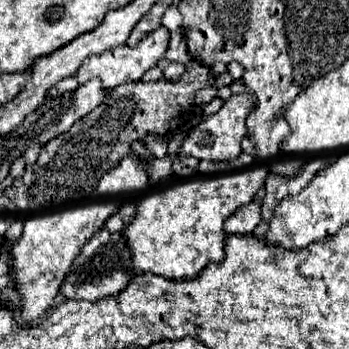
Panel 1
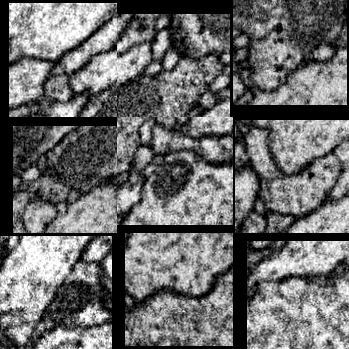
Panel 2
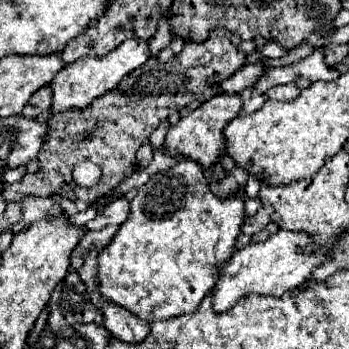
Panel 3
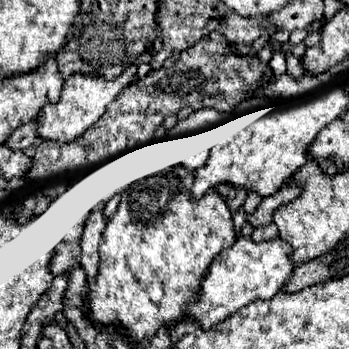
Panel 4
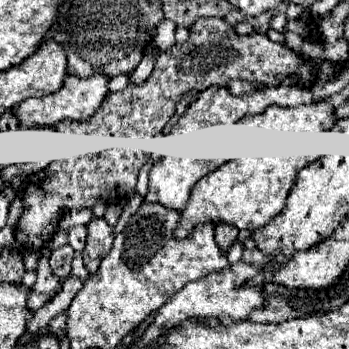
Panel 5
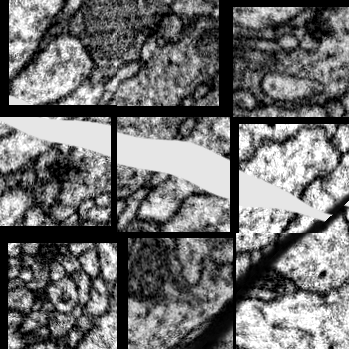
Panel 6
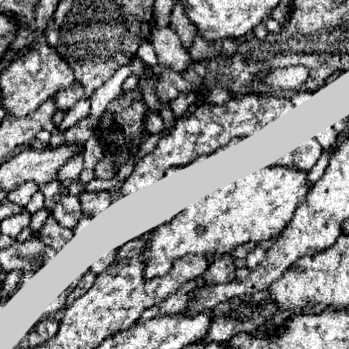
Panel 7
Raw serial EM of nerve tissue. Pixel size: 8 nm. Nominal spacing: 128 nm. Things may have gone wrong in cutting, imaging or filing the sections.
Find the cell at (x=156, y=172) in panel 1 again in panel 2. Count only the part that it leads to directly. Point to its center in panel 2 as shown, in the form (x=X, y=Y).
(x=144, y=157)

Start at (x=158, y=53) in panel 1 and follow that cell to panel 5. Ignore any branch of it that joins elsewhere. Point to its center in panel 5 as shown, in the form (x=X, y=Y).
(x=79, y=97)

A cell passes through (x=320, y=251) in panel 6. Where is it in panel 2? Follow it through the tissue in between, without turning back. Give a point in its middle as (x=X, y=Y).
(x=297, y=195)

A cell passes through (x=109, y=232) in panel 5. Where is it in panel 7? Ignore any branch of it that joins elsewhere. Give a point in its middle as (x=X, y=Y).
(x=98, y=203)

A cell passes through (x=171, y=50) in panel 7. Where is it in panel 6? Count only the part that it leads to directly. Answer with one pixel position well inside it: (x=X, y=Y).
(x=170, y=28)

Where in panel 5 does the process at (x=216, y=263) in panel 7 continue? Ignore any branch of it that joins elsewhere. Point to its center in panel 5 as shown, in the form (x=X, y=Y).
(x=225, y=235)

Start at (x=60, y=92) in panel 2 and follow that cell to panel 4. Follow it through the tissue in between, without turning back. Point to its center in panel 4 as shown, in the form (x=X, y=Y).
(x=22, y=139)

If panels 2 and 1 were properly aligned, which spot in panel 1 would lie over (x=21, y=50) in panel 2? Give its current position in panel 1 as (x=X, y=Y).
(x=14, y=60)

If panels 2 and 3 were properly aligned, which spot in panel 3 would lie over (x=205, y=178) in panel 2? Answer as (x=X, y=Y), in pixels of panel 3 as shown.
(x=205, y=186)

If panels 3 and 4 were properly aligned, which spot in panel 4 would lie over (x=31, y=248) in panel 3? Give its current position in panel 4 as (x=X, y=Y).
(x=17, y=216)

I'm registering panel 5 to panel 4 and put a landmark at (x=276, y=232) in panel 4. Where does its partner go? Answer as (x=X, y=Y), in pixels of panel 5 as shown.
(x=274, y=253)

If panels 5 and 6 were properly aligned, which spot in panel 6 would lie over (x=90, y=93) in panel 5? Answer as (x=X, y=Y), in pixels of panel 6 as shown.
(x=111, y=81)

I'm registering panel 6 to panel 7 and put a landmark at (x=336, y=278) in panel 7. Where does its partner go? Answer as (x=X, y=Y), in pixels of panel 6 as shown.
(x=315, y=254)

